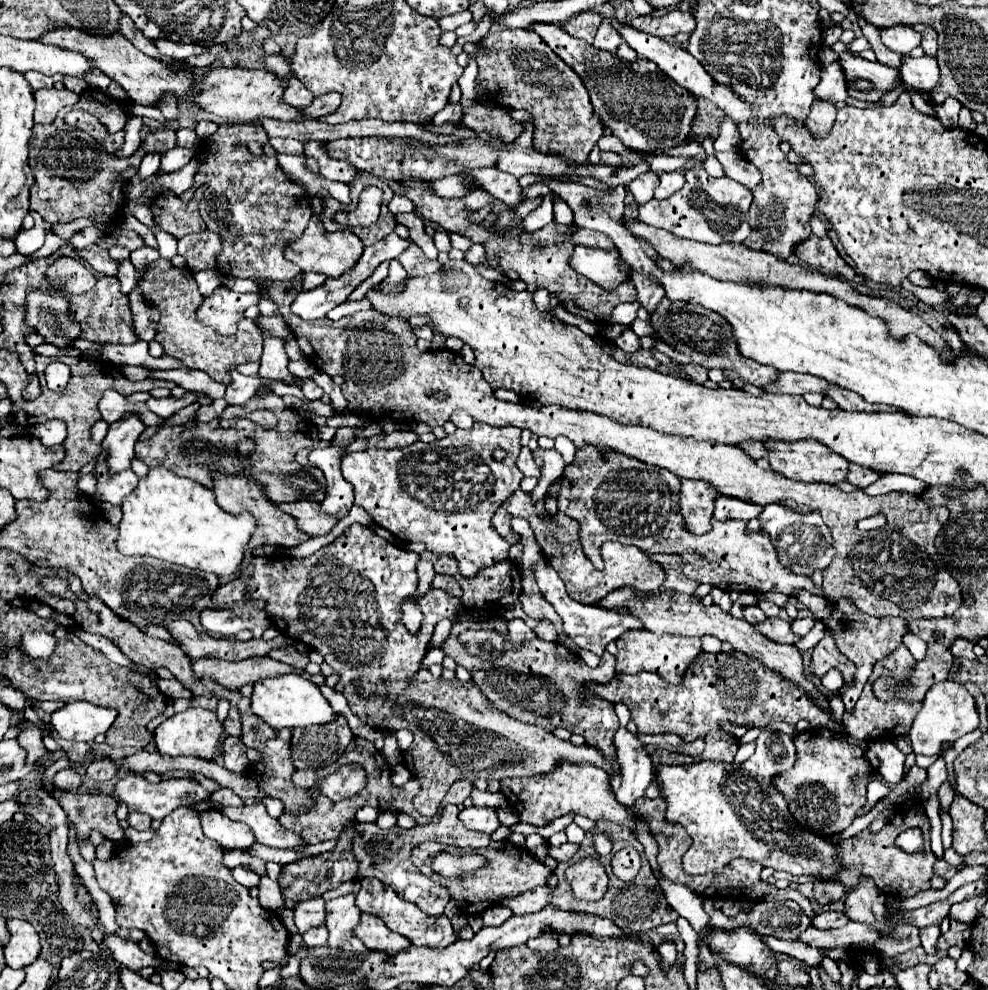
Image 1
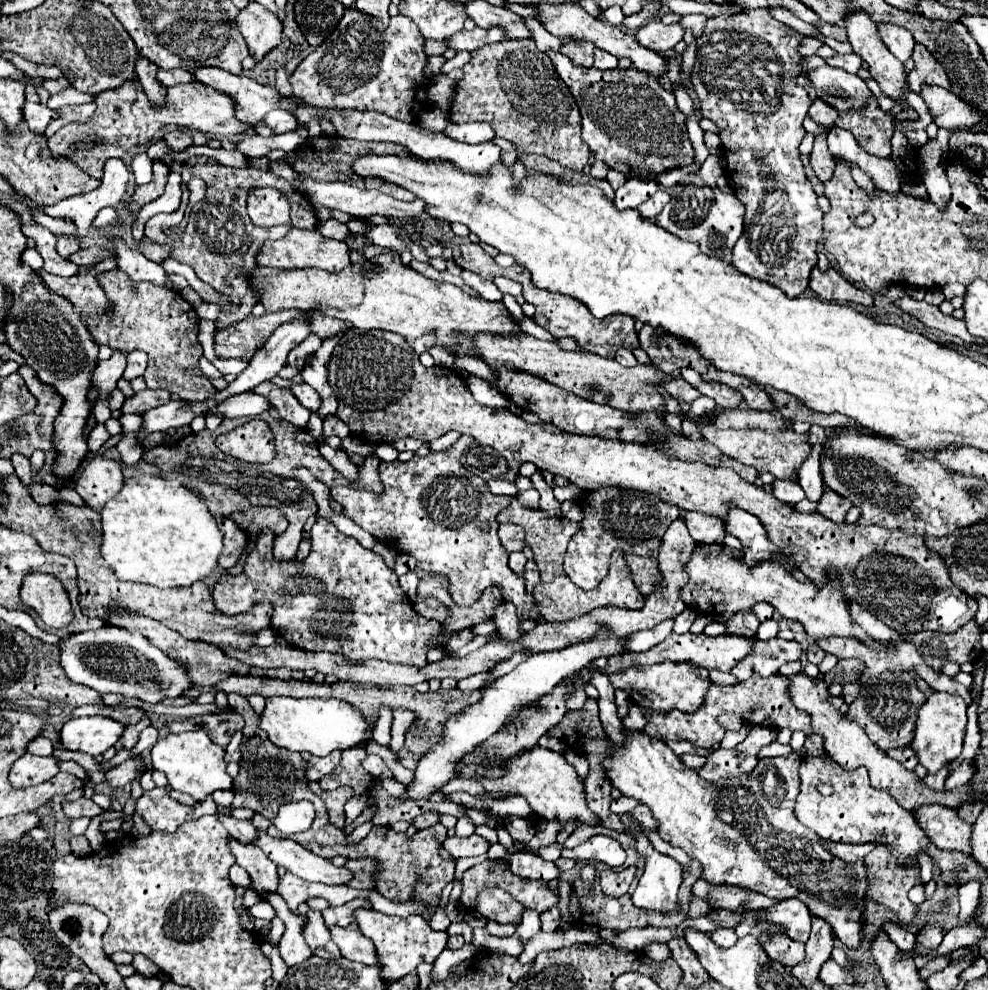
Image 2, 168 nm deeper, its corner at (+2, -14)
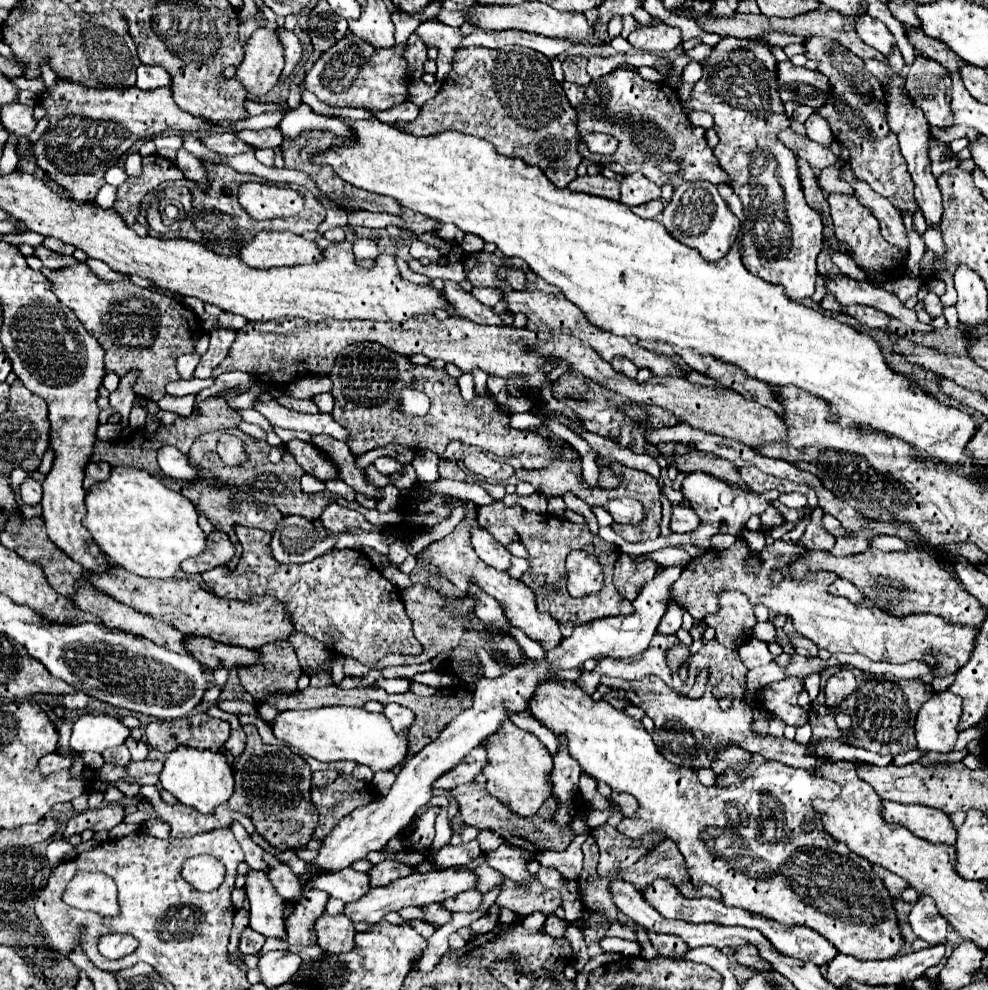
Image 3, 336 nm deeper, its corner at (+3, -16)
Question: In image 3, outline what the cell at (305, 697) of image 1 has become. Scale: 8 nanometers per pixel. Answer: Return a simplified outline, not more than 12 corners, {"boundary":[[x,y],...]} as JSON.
{"boundary":[[352,706],[278,712],[278,740],[320,762],[402,764],[406,732]]}

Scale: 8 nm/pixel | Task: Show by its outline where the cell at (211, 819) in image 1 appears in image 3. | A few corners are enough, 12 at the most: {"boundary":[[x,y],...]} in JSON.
{"boundary":[[248,870],[250,928],[284,938],[284,900],[268,870]]}

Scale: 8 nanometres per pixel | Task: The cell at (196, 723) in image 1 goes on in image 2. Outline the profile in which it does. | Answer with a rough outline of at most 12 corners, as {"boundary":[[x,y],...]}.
{"boundary":[[203,730],[167,734],[151,766],[177,792],[231,790],[223,748]]}

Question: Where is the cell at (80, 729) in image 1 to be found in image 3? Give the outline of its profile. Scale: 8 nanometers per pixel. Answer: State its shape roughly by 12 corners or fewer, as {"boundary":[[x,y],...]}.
{"boundary":[[86,714],[72,728],[70,748],[104,752],[130,730],[112,716]]}

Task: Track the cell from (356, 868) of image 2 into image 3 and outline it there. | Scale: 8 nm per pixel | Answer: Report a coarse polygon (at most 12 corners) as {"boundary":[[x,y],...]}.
{"boundary":[[382,860],[368,872],[370,886],[384,886],[412,874],[412,868]]}

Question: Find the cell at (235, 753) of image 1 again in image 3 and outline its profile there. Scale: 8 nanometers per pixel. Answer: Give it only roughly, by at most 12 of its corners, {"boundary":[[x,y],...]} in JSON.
{"boundary":[[212,704],[206,712],[232,724],[224,746],[232,756],[240,756],[246,746],[246,734],[234,714],[218,710]]}

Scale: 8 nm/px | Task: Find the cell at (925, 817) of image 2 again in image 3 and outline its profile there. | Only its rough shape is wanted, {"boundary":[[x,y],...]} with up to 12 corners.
{"boundary":[[882,800],[888,824],[934,844],[956,844],[946,812]]}

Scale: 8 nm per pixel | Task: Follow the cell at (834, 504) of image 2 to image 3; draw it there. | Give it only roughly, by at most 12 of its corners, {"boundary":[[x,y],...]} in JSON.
{"boundary":[[816,508],[802,534],[802,544],[832,550],[836,538],[822,526],[824,510]]}

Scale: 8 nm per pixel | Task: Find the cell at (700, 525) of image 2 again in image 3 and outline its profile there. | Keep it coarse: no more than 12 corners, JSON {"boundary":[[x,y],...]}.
{"boundary":[[674,506],[670,530],[692,532],[700,526],[690,506]]}

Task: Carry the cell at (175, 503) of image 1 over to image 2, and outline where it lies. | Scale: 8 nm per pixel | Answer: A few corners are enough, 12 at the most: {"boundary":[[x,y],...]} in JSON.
{"boundary":[[125,478],[101,510],[121,580],[191,586],[223,534],[179,482]]}

